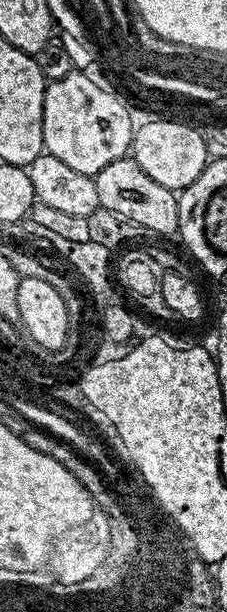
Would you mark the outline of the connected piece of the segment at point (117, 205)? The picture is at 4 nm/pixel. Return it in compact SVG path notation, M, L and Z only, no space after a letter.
M124 158L117 162L109 162L105 170L95 175L97 198L100 208L117 210L117 214L125 214L133 222L137 222L148 233L156 232L159 236L175 236L179 231L179 201L176 193L170 188L161 186L161 182L153 182L141 166L137 166L134 158Z

